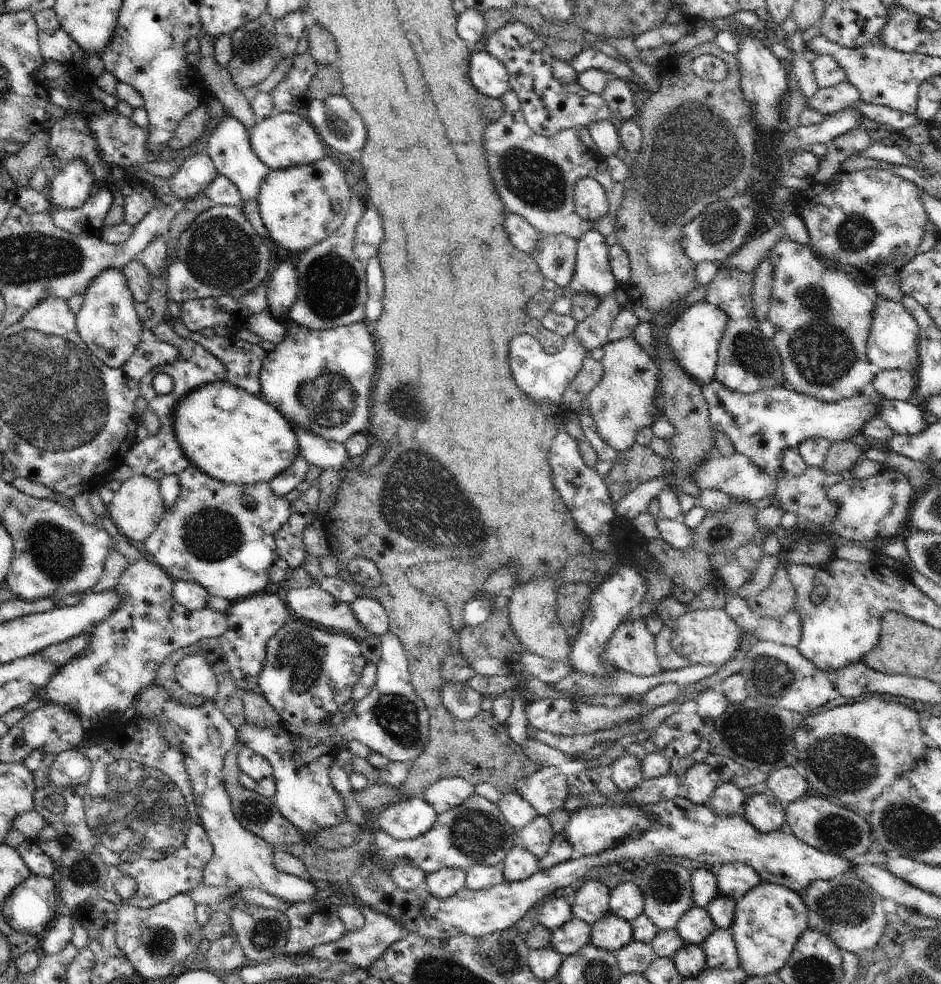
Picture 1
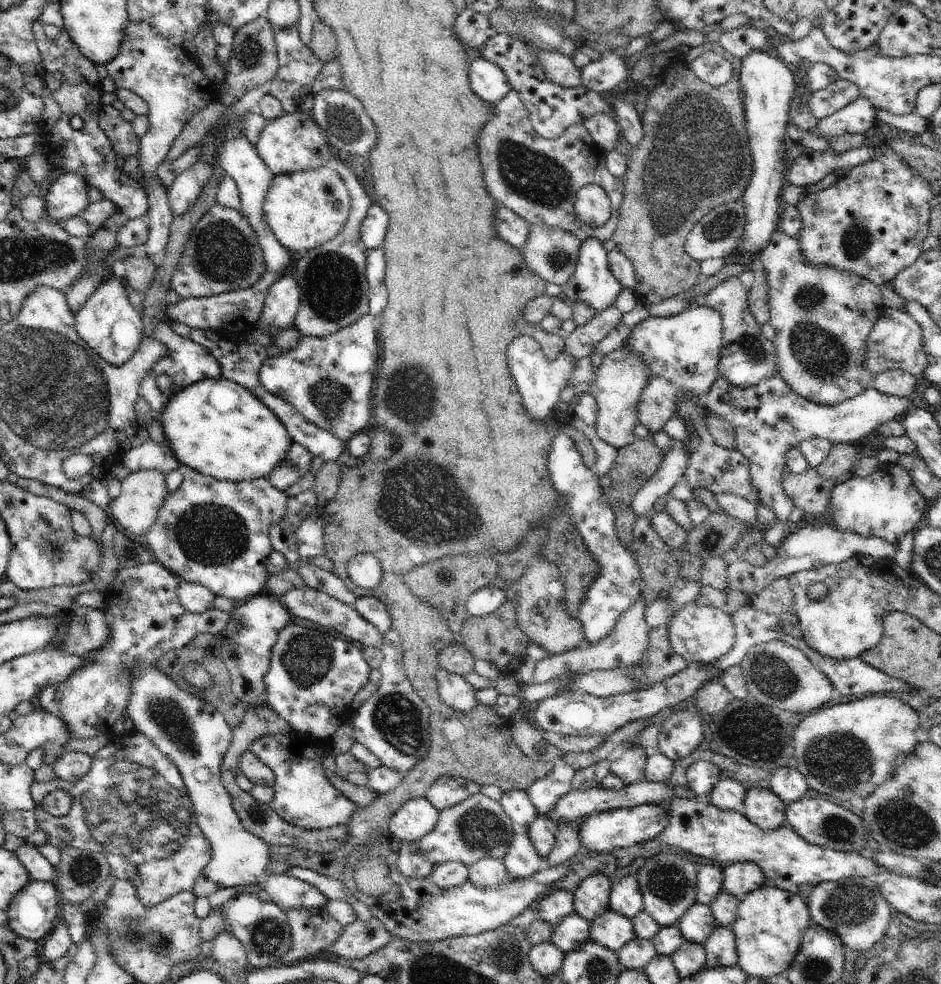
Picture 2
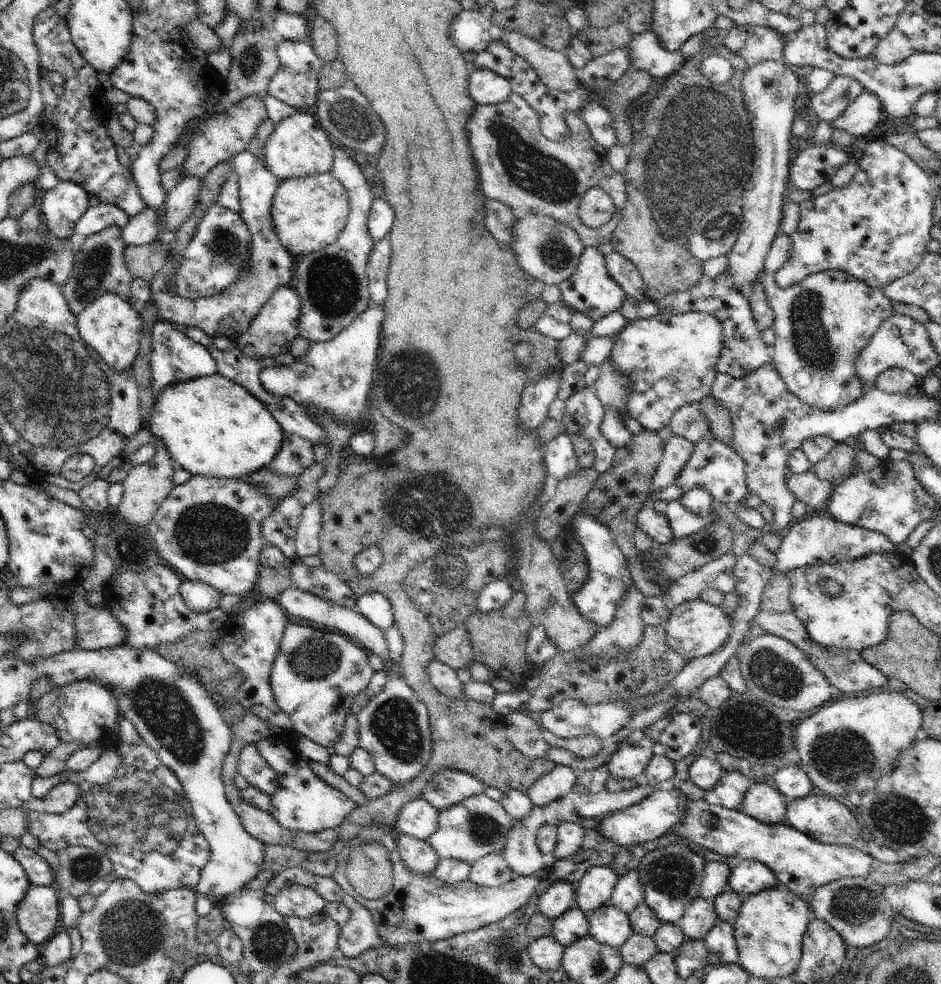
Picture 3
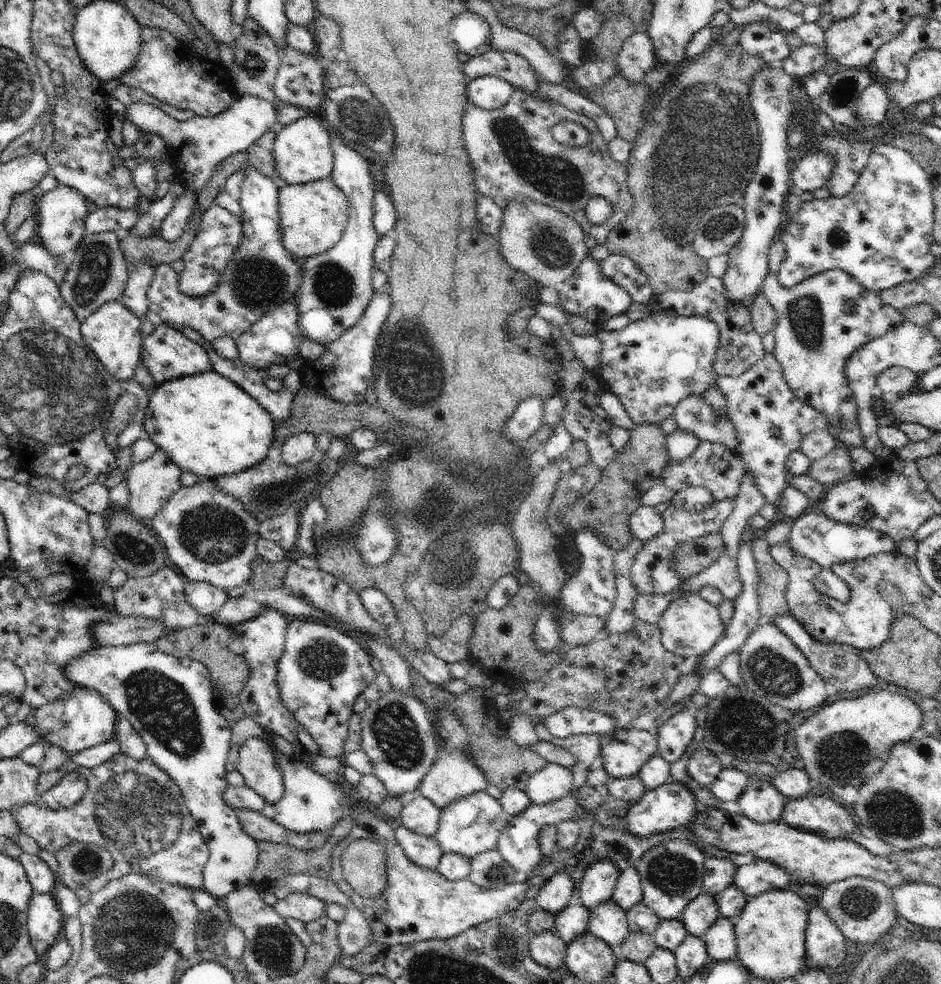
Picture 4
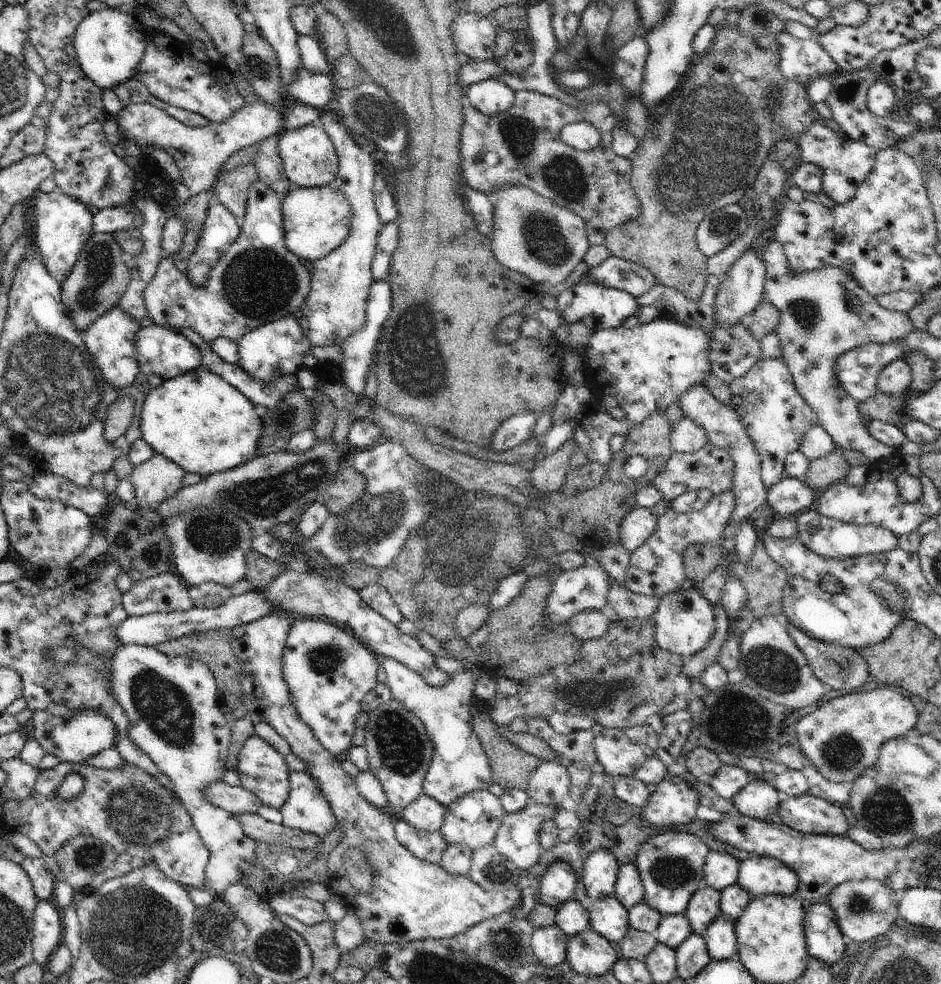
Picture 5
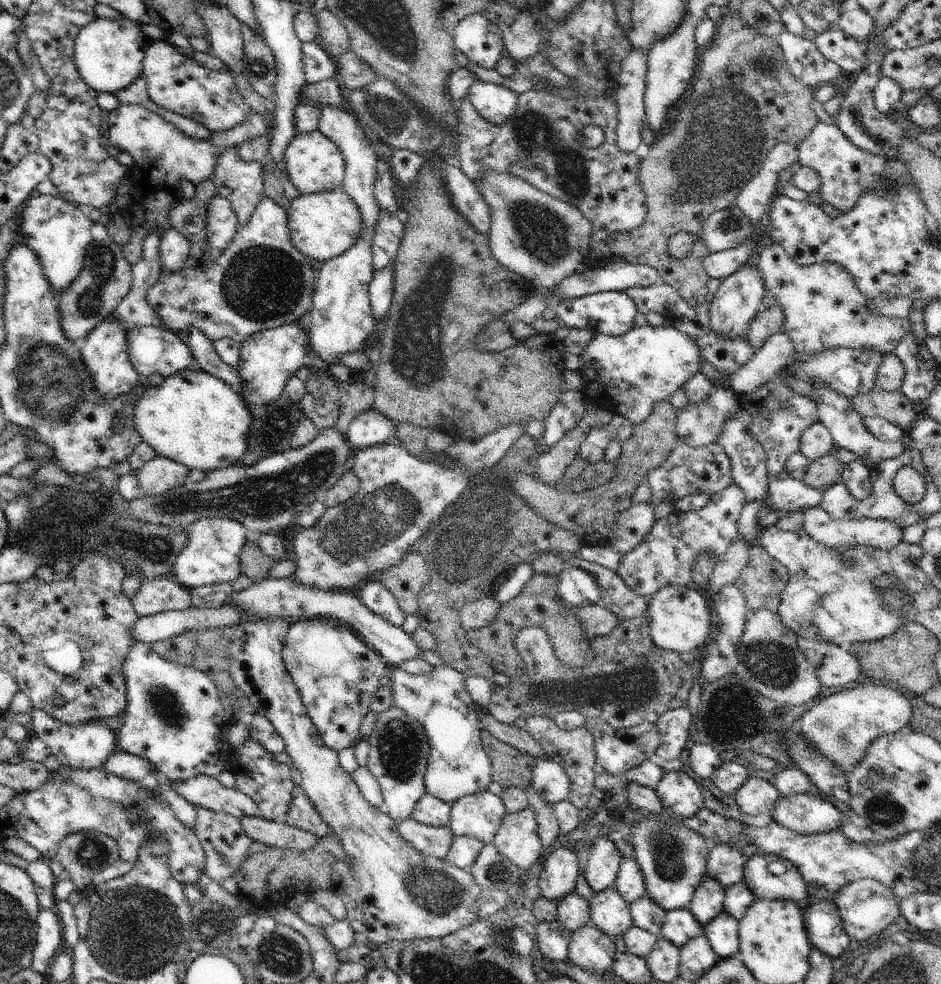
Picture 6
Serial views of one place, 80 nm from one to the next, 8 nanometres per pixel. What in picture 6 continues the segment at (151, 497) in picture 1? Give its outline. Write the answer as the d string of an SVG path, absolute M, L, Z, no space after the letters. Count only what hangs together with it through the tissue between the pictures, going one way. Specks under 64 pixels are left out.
M156 455L137 470L141 496L161 495L181 487L190 471L185 464Z

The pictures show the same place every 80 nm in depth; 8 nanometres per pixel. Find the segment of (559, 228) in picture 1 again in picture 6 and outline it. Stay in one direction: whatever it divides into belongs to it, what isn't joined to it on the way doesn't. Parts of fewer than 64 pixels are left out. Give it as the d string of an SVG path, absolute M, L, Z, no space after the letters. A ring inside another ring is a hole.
M528 89L517 95L517 107L514 114L500 126L494 126L474 108L469 100L460 102L458 110L458 126L454 128L458 134L458 158L462 172L473 182L483 177L484 173L512 173L523 178L551 197L569 202L580 209L592 224L591 242L603 244L614 233L625 233L636 230L647 215L646 193L639 181L639 171L642 157L635 151L631 153L620 150L617 145L616 129L619 123L619 106L615 96L580 101L563 99L553 95L550 90L536 91ZM586 126L600 126L605 132L605 140L596 148L584 146L577 137Z

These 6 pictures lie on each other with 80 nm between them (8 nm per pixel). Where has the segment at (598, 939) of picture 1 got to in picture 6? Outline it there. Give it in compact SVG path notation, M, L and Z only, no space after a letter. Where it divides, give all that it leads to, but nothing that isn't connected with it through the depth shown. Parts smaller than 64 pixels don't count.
M608 887L594 893L589 900L591 906L591 923L603 933L613 938L622 936L633 926L630 903L614 888Z

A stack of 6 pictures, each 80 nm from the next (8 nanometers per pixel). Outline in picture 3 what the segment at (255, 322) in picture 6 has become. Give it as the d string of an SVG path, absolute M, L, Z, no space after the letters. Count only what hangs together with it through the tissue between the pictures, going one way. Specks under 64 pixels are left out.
M245 149L241 153L234 155L230 161L233 162L232 173L236 173L239 178L239 203L240 203L240 212L239 215L241 219L245 222L245 225L248 227L250 236L251 236L251 245L250 245L250 254L249 254L249 262L247 267L243 270L242 273L239 274L239 280L236 279L230 286L227 286L223 291L220 291L218 294L215 294L213 297L202 297L199 299L187 299L181 297L180 295L170 293L170 288L168 287L168 283L166 282L166 275L164 272L158 271L154 278L151 280L151 302L156 308L156 318L157 321L166 321L172 323L174 326L178 324L184 324L186 327L196 327L200 330L203 330L209 337L212 337L213 340L218 337L228 337L233 340L236 340L241 334L244 334L244 331L248 331L252 321L258 316L258 313L263 309L263 306L273 297L273 294L283 286L290 286L291 283L294 283L295 276L295 268L296 268L296 257L294 257L291 252L288 252L287 248L284 248L284 245L280 242L279 236L274 228L273 223L273 214L272 214L272 203L273 196L278 188L280 180L278 177L275 177L267 168L261 163L248 149Z

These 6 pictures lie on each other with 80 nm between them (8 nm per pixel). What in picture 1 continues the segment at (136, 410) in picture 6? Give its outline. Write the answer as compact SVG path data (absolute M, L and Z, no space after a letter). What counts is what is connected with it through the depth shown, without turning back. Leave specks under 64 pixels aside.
M228 380L189 392L179 400L172 418L176 440L189 464L225 483L270 482L300 453L297 434L283 414Z

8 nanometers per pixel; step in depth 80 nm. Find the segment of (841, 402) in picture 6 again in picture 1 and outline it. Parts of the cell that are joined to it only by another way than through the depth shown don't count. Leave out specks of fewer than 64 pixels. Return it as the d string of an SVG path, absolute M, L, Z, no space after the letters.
M784 236L776 241L776 244L769 250L767 259L772 263L773 281L772 281L772 296L770 301L769 321L776 327L776 334L771 340L776 350L782 359L782 372L785 376L785 381L788 386L800 394L821 400L827 403L837 403L841 400L850 398L854 395L859 395L864 390L869 389L871 382L877 373L875 367L867 357L867 340L873 321L874 310L878 296L875 294L874 285L870 282L859 282L857 278L853 278L846 271L836 267L827 265L822 259L817 259L808 245L799 244Z

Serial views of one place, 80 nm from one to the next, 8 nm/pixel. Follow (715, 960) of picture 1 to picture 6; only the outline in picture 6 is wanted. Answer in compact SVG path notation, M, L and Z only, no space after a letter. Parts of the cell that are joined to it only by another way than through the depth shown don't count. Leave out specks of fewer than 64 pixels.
M724 909L704 926L703 934L708 937L712 950L721 959L738 956L739 921Z

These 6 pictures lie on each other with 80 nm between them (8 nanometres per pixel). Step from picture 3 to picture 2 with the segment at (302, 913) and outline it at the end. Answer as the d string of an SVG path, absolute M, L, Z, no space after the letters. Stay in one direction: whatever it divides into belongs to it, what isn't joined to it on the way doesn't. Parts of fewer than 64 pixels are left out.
M156 664L134 665L131 668L131 676L131 693L124 710L125 719L131 722L136 730L144 733L148 740L151 740L158 750L169 757L179 768L193 804L197 825L209 840L212 849L211 859L199 874L192 890L193 893L197 897L208 897L220 888L238 888L238 886L248 886L248 884L259 884L262 890L271 896L272 902L276 903L278 908L285 913L292 909L310 910L324 907L329 900L315 886L286 874L269 875L266 872L266 865L269 863L270 845L242 826L232 806L228 791L221 781L223 758L233 737L233 729L224 720L224 715L216 711L212 704L205 702L200 696L196 696L188 690L182 690L172 680L172 677Z

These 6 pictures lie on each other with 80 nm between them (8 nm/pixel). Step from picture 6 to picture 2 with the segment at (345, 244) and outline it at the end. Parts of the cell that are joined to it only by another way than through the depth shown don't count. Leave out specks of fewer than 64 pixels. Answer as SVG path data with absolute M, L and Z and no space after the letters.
M333 164L272 179L263 206L265 219L283 247L300 256L330 242L343 228L351 207L345 182Z

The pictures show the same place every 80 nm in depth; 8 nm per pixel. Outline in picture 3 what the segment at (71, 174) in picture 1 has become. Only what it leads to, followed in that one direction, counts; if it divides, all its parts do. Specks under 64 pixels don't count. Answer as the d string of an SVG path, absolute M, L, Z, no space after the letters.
M60 181L39 200L42 228L58 241L75 237L76 223L84 216L88 193L75 182Z

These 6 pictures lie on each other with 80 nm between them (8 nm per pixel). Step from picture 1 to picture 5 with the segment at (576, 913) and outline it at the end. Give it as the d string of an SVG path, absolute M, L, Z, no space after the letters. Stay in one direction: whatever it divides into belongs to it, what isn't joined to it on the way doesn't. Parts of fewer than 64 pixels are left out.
M596 849L587 856L582 873L587 904L613 894L620 867L616 855L608 849Z

